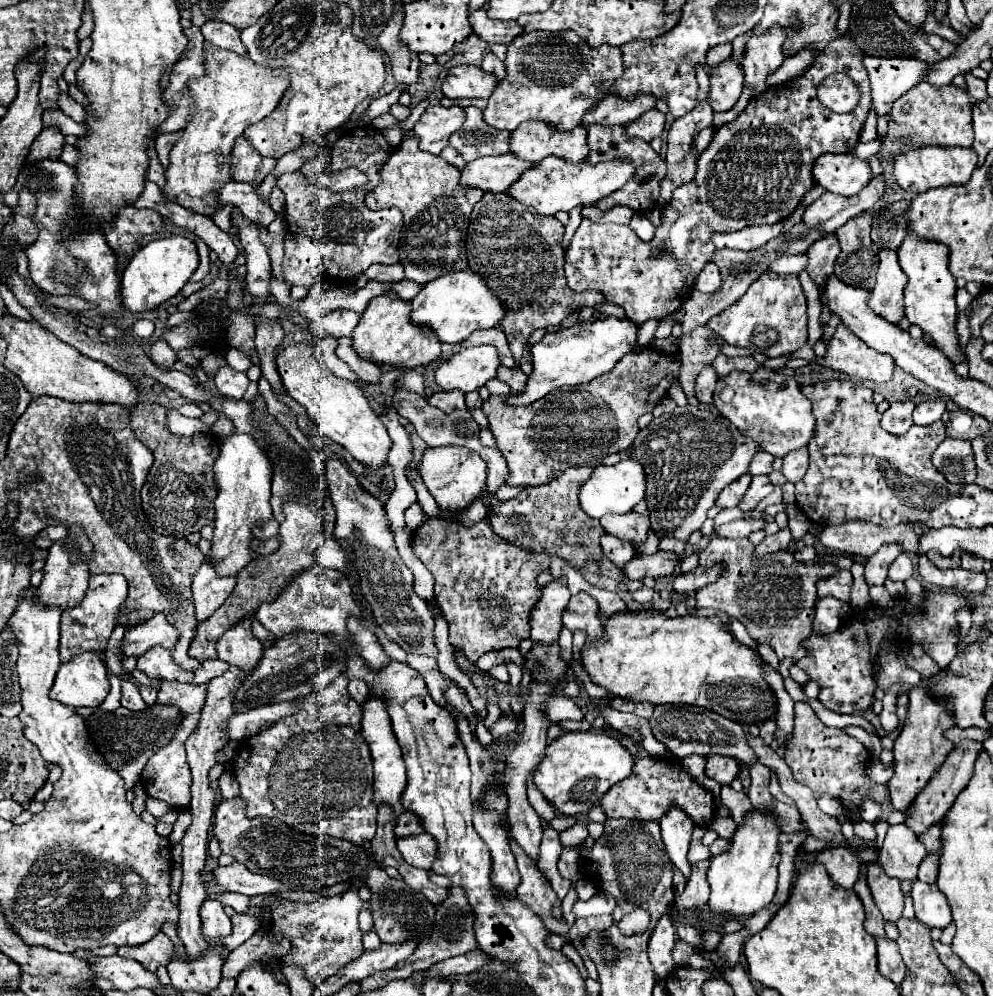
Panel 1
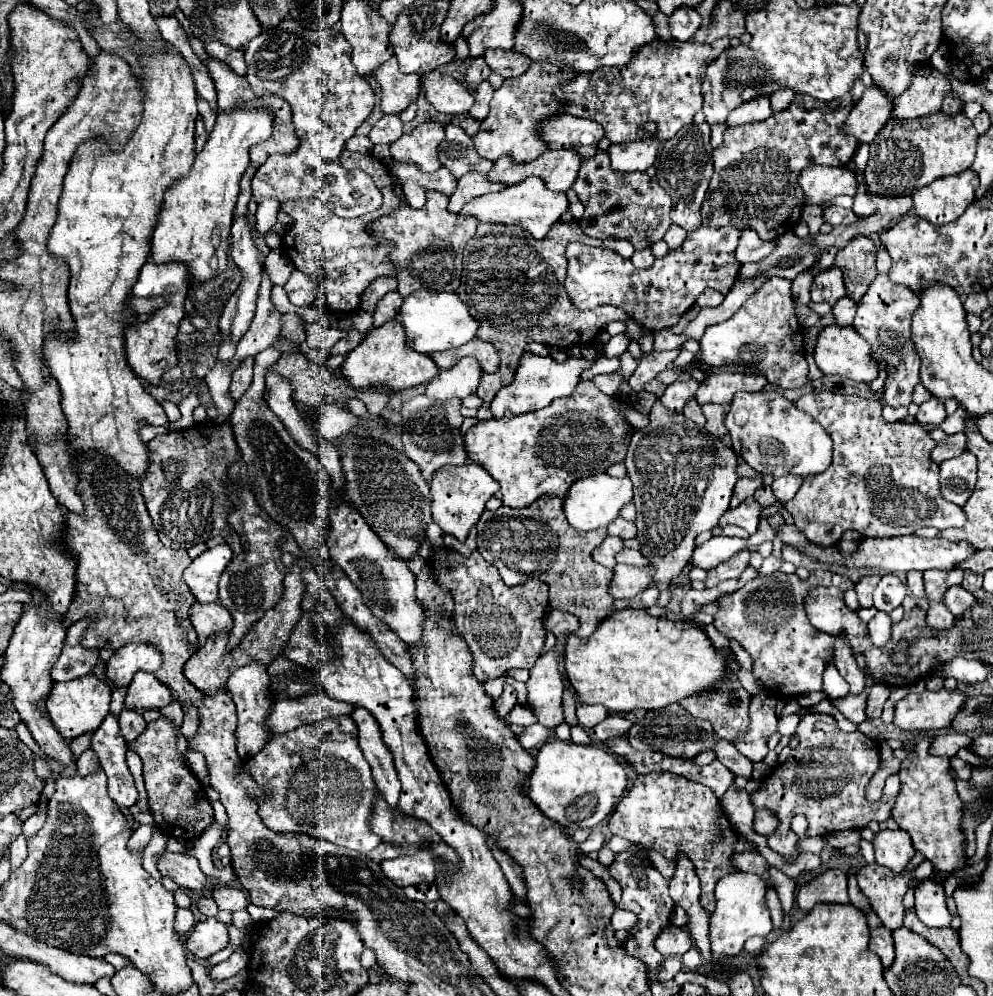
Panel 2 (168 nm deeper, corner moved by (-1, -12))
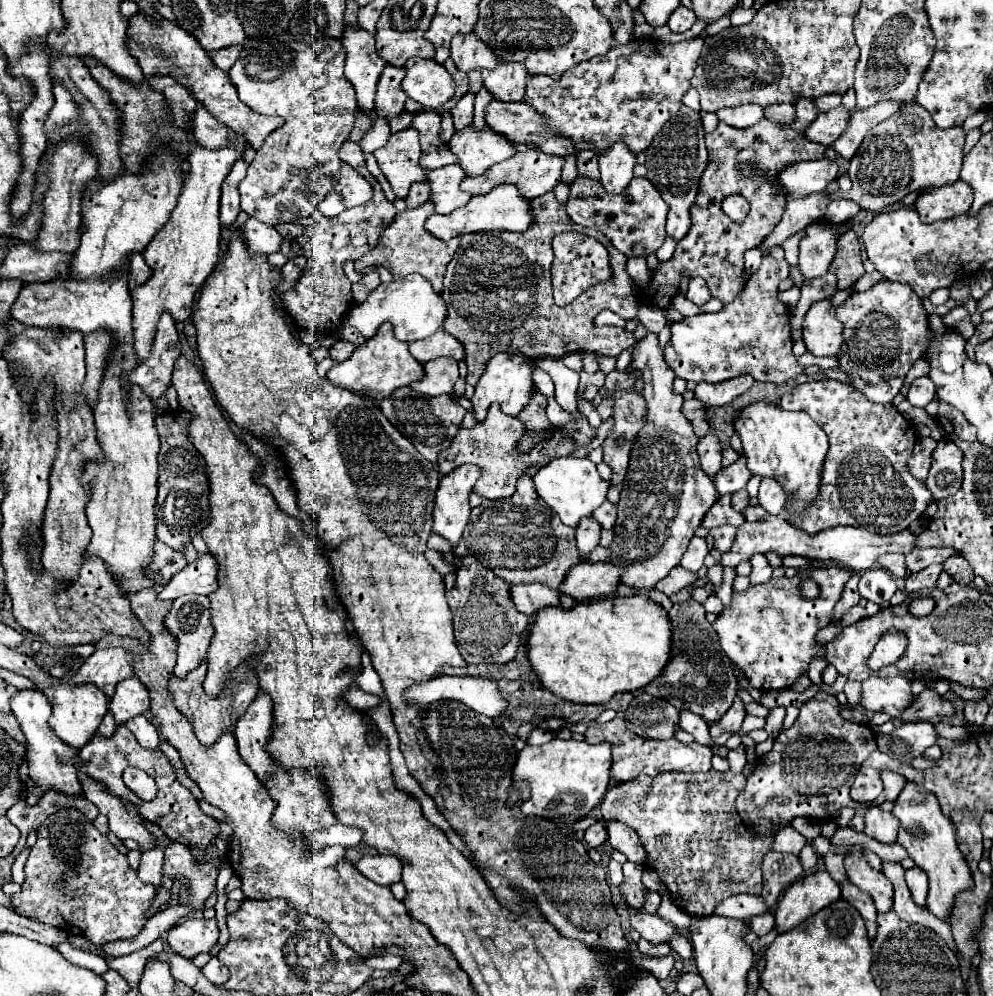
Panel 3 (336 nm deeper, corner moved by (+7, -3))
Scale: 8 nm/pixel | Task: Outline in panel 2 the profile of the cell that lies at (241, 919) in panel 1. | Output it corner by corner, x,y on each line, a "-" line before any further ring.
240,948
240,950
236,950
228,960
212,966
212,968
210,968
210,974
212,974
212,978
218,978
218,980
230,978
230,976
238,974
240,970
244,970
244,968
248,966
248,960
250,960
250,958
248,958
248,952

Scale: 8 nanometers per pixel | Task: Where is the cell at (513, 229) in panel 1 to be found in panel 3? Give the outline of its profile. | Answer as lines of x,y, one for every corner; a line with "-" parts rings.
546,193
536,201
544,201
542,225
530,225
520,235
512,233
470,233
460,239
448,271
444,275
442,299
446,303
446,319
442,329
456,337
466,349
468,375
466,381
474,385
486,369
486,361
502,353
520,353
530,363
552,357
560,359
568,353
594,351
606,357
618,357
624,349
636,343
634,333
614,327
596,327
594,317
602,309
610,309
624,319
638,315
640,299
638,287
626,273
628,257
622,257
618,249
606,243
610,255
612,277
582,293
574,303
556,307
550,289
550,263
552,263
552,237
558,231
572,227
566,215
566,207
556,201
554,193

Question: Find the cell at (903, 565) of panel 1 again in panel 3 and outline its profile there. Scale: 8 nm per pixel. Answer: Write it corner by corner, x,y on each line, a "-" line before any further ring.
870,569
860,575
858,591
864,599
868,599
876,605
886,605
890,601
890,597
896,593
896,583
888,571

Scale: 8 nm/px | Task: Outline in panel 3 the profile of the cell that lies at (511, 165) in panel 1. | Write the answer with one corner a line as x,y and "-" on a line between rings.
458,163
426,171
426,181
430,183
430,201
434,203
436,213
448,215
454,209
468,203
470,197
466,197
466,193
460,191
462,179
464,173
462,169
458,169

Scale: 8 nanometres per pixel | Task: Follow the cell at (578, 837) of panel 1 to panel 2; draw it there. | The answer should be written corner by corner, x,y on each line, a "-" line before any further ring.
592,830
590,832
590,836
580,844
580,850
584,852
584,854
588,854
588,852
594,852
594,850
600,850
602,846
604,846
604,834
600,832
600,830

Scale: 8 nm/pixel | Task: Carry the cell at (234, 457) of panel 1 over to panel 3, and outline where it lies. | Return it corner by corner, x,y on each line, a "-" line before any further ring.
206,553
204,557
186,565
178,575
174,575
168,581
168,585
158,593
158,599
174,601
174,599
178,599
182,595
190,595
190,593
210,595
218,587
216,573
218,573
218,563
210,553

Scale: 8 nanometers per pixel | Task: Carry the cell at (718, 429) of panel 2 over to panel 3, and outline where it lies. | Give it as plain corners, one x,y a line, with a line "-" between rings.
710,429
704,439
698,443
698,457
700,457
700,469
708,475
714,477
722,469
722,447
718,443
718,437
714,437
714,431

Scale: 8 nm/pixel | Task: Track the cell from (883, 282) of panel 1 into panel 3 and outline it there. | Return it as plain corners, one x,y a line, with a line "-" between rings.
882,281
868,291
854,293
846,303
836,307
836,315
844,325
842,337
844,345
838,353
838,369
850,377
850,383
856,391
864,393
872,403
890,403
902,389
908,369
914,365
918,357
922,357
928,349
932,331
928,327
928,313
922,307
922,299
910,289
910,285

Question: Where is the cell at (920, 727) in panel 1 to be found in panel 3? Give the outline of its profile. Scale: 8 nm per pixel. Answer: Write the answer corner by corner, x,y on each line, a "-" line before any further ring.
908,782
894,801
892,813
900,819
898,843
908,851
914,863
922,867
930,877
930,893
926,899
928,911
940,917
942,921
948,921
954,909
954,897
962,891
972,889
974,881
970,875
970,867
958,849
952,821
946,815
942,815
936,797
930,793
923,795
924,793
922,786

